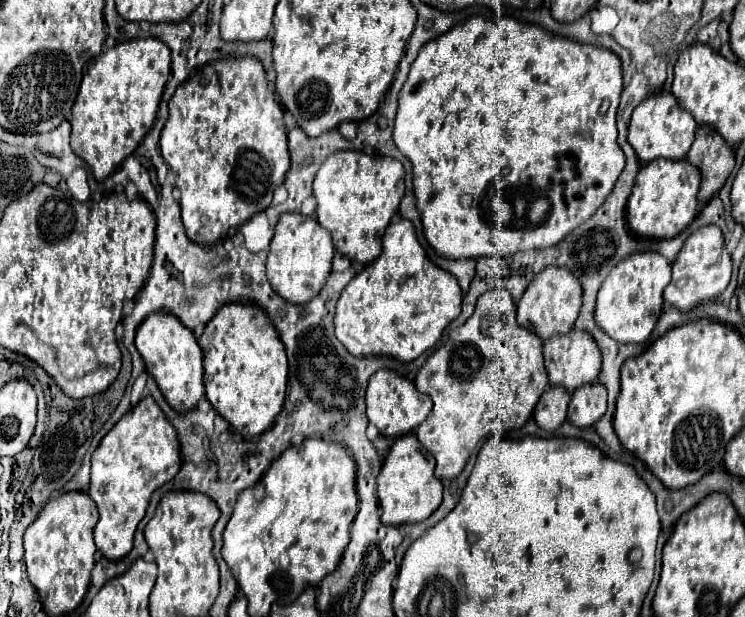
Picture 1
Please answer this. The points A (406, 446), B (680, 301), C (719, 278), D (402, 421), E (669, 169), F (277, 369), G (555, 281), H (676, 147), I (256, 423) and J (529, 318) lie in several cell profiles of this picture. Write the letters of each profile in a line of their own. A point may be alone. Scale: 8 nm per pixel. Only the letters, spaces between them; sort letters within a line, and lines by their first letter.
A
B C
D
E
F I
G J
H

